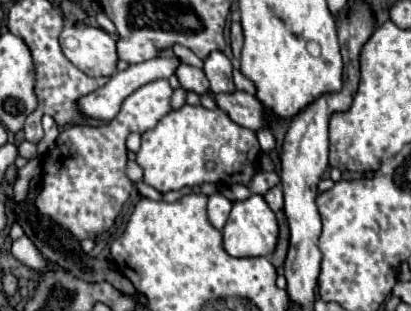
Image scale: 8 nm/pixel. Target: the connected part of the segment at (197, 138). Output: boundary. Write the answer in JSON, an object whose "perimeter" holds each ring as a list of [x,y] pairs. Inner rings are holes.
{"perimeter":[[[183,105],[181,109],[167,113],[153,129],[145,131],[141,135],[141,147],[137,151],[137,163],[143,169],[143,181],[155,187],[159,193],[197,187],[203,183],[249,185],[255,175],[259,157],[261,147],[255,131],[237,125],[219,107],[215,111],[209,111],[205,107],[193,105]],[[225,145],[237,151],[233,165],[225,165],[217,155]]]}

